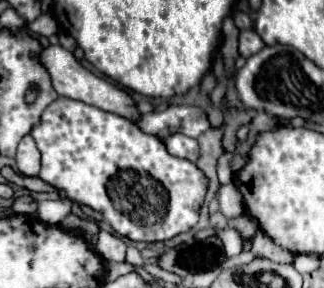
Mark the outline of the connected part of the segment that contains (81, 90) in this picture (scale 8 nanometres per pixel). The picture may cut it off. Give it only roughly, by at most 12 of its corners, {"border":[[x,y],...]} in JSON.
{"border":[[61,45],[37,61],[61,97],[139,119],[133,99],[79,65]]}

